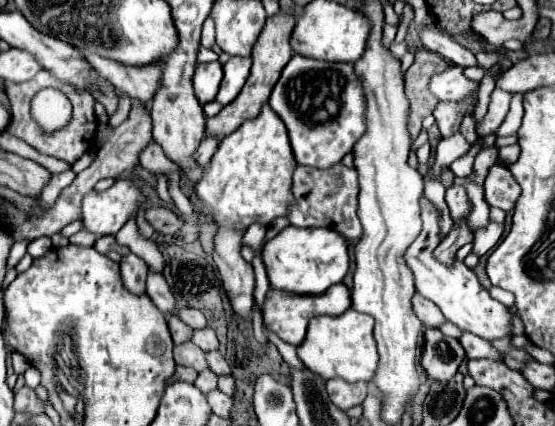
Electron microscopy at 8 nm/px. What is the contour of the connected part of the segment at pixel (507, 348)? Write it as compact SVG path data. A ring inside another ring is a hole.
M498 339L498 341L492 341L494 347L498 347L502 353L504 353L504 363L510 367L510 369L516 369L516 371L522 371L524 365L528 361L532 361L532 357L526 353L526 351L520 351L520 349L514 349L510 345L510 339Z

